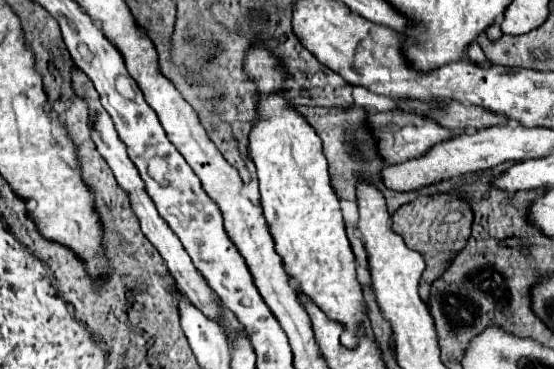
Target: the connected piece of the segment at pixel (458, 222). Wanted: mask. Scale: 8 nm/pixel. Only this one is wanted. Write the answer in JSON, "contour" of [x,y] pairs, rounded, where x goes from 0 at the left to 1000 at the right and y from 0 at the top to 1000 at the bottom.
{"contour":[[[783,523],[783,528],[758,528],[747,545],[726,556],[708,583],[708,621],[726,637],[729,659],[755,680],[765,707],[769,729],[758,756],[758,805],[769,816],[776,767],[798,745],[798,734],[809,724],[812,702],[838,669],[841,648],[848,642],[848,615],[856,599],[856,572],[848,550],[838,534],[827,534],[819,523]]]}

